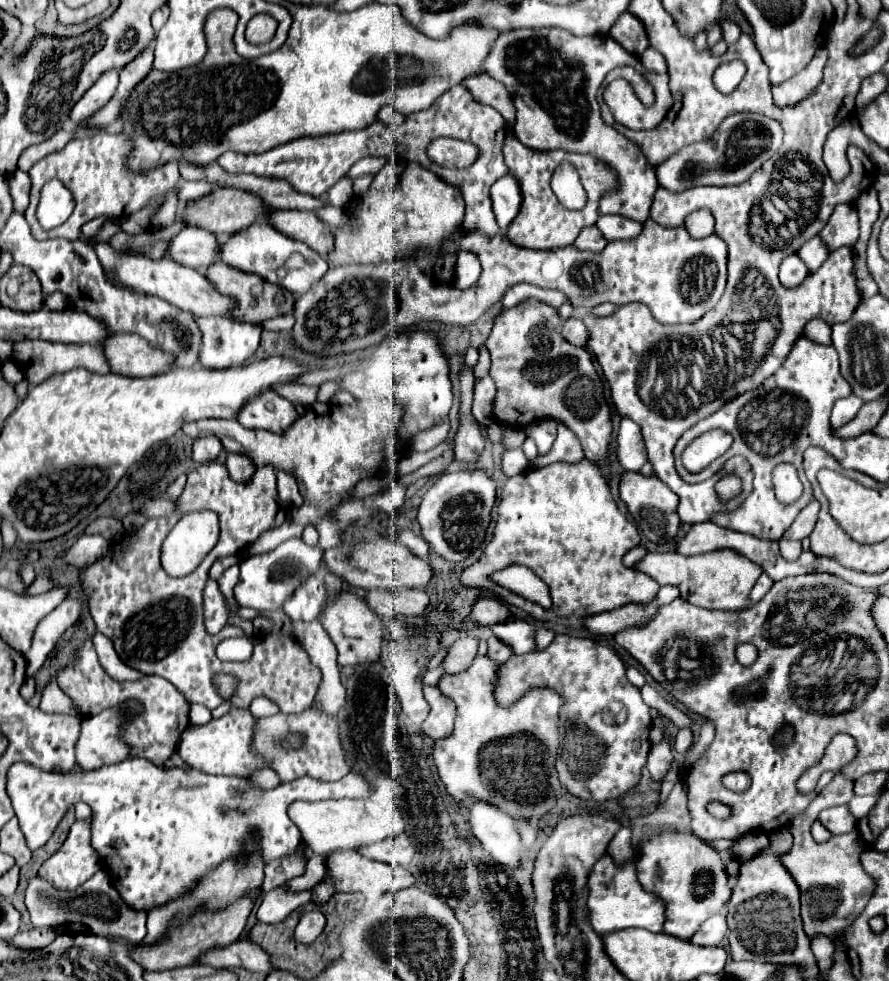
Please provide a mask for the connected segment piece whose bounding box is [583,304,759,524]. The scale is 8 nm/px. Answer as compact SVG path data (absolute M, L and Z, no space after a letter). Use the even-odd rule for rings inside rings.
M627 304L615 310L609 318L595 318L593 314L583 316L583 322L589 330L587 346L599 360L599 366L611 386L615 412L621 418L631 418L641 426L649 462L653 464L655 474L679 496L677 514L681 522L687 524L709 520L713 512L719 512L723 508L723 502L715 492L715 484L723 476L731 472L739 476L743 484L741 494L727 500L731 506L739 506L745 500L745 496L751 492L753 480L751 466L743 456L727 460L721 472L698 484L683 482L674 466L675 442L685 430L689 430L705 416L717 412L735 396L759 386L747 380L747 372L737 372L737 368L731 370L725 352L719 352L717 356L717 350L713 348L713 328L717 322L721 322L721 318L725 318L723 312L709 312L693 324L663 326L651 316L651 310L645 304Z

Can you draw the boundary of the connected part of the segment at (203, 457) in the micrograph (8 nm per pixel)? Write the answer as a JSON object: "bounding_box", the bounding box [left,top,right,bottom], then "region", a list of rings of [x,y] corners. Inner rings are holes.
{"bounding_box":[191,436,221,464],"region":[[[205,436],[205,438],[197,438],[193,442],[193,448],[191,448],[191,458],[193,462],[197,464],[203,464],[203,462],[211,462],[217,458],[217,454],[221,452],[221,442],[215,438],[215,436]]]}

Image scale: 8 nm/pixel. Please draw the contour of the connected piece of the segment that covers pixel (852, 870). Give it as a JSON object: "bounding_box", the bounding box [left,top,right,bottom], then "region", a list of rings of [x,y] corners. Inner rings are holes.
{"bounding_box":[781,776,873,950],"region":[[[837,776],[829,788],[823,788],[811,808],[803,812],[803,816],[795,816],[791,820],[791,834],[793,834],[793,846],[789,852],[781,854],[781,862],[787,868],[787,872],[793,876],[801,890],[801,918],[807,936],[813,936],[817,932],[829,936],[835,940],[839,950],[845,950],[839,940],[835,938],[841,928],[851,924],[851,920],[865,908],[865,900],[873,894],[873,880],[863,872],[859,864],[859,852],[865,848],[865,842],[857,830],[848,834],[832,836],[825,843],[817,843],[809,836],[809,824],[815,822],[819,812],[829,806],[841,806],[847,804],[855,796],[853,782],[845,780],[843,776]]]}

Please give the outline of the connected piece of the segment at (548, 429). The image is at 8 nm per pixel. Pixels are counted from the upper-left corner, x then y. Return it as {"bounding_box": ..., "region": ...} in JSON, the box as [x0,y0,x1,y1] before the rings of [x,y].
{"bounding_box":[525,420,557,454],"region":[[[537,420],[525,428],[527,436],[531,436],[539,448],[539,454],[547,454],[557,438],[557,422],[555,420]]]}

